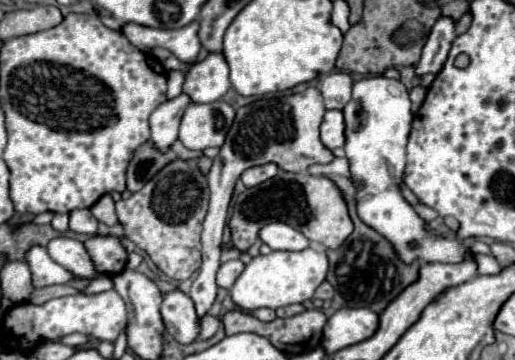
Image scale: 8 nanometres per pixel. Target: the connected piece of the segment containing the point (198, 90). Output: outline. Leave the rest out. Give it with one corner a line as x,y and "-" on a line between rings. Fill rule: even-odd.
209,53
207,59
197,61
191,67
171,55
163,65
165,69
177,69
185,73
187,79
183,85
183,93
189,95
193,103
215,103
231,87
229,67
223,53

